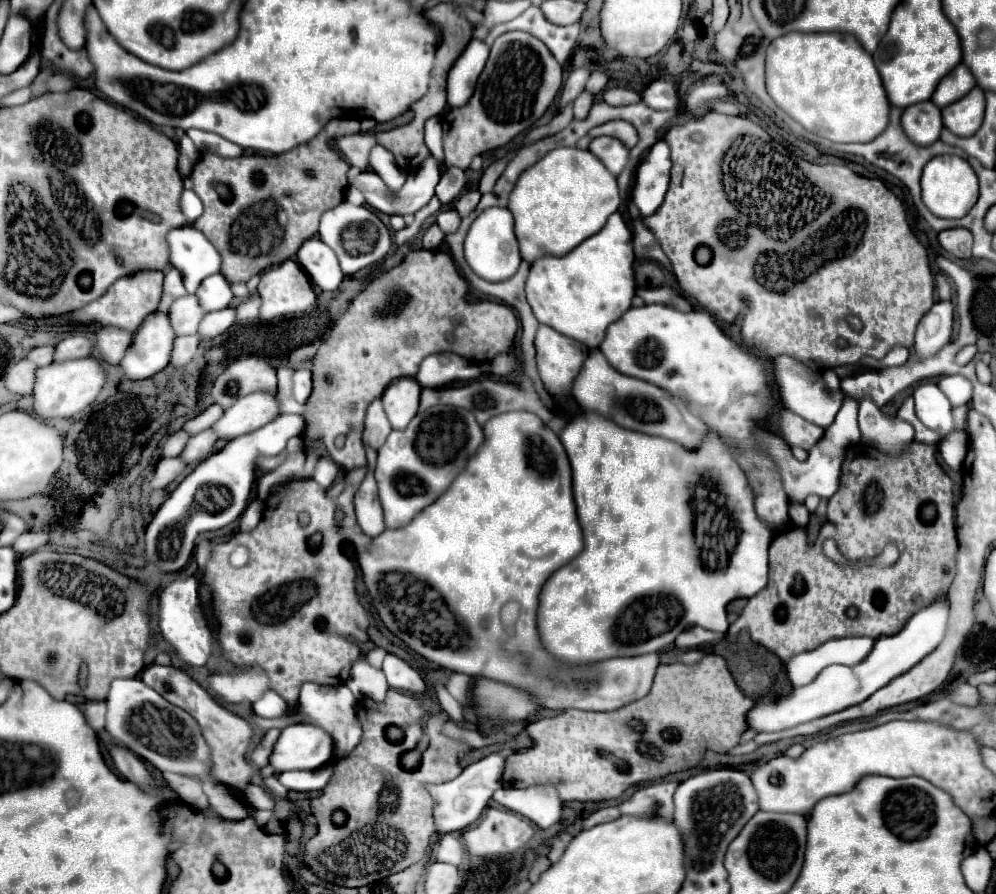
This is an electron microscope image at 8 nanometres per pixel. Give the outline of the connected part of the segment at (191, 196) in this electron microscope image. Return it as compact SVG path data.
M184 189L184 192L182 192L180 206L182 206L182 212L186 214L187 219L199 218L204 210L200 198L194 194L194 191L188 189Z

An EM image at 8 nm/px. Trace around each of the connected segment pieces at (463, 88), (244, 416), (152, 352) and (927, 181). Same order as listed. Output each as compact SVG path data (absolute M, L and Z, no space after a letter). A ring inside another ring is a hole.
M472 38L462 56L454 62L448 74L448 104L464 106L476 88L478 76L482 74L488 60L488 46L482 40Z
M252 392L226 408L224 416L212 426L220 440L234 440L272 422L280 414L276 392Z
M166 312L150 314L136 330L134 344L128 348L124 362L120 362L126 378L144 380L164 370L170 364L174 338L170 316Z
M936 156L924 166L922 200L928 210L940 218L960 218L970 212L978 200L978 176L974 168L960 156Z

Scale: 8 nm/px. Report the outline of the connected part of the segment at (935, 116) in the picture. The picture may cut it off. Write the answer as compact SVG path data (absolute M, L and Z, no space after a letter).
M930 100L908 106L902 116L902 126L912 142L918 146L930 146L940 138L940 132L944 128L942 110Z

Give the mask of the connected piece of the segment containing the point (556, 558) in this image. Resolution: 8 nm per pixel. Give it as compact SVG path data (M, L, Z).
M508 412L508 414L500 414L496 418L490 418L490 422L484 424L484 436L486 436L486 440L480 446L480 450L474 454L472 462L468 462L468 466L456 478L456 482L452 482L452 486L432 506L428 506L428 510L422 510L422 514L416 516L416 522L410 522L408 526L404 526L404 530L384 530L384 534L380 534L372 542L372 546L360 554L360 558L358 558L360 570L364 574L364 582L370 590L370 596L374 598L374 606L376 606L382 622L386 624L386 628L390 632L394 632L412 650L416 650L430 662L438 664L442 668L454 670L454 672L468 674L472 678L482 676L482 678L490 678L496 682L504 682L508 686L516 686L518 690L528 692L532 696L532 700L544 710L564 712L568 708L578 708L578 710L610 712L610 710L618 710L634 700L644 698L652 688L652 678L660 664L658 654L644 654L644 656L634 656L634 658L610 658L604 662L582 664L582 666L564 666L550 652L546 652L540 642L540 634L538 634L538 626L536 626L536 610L538 610L540 590L542 590L544 582L558 568L562 568L572 558L576 558L584 548L582 528L578 524L576 506L574 506L574 498L572 498L570 462L568 462L562 442L536 414L530 414L530 412Z

